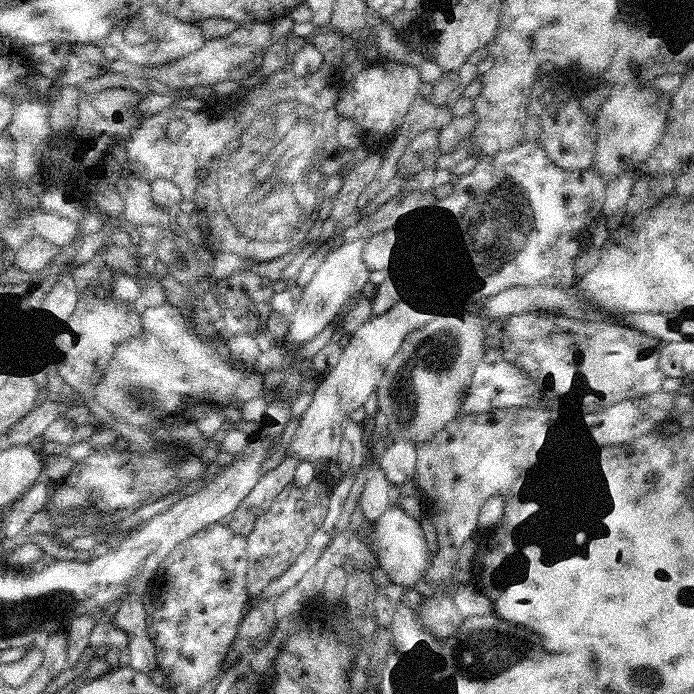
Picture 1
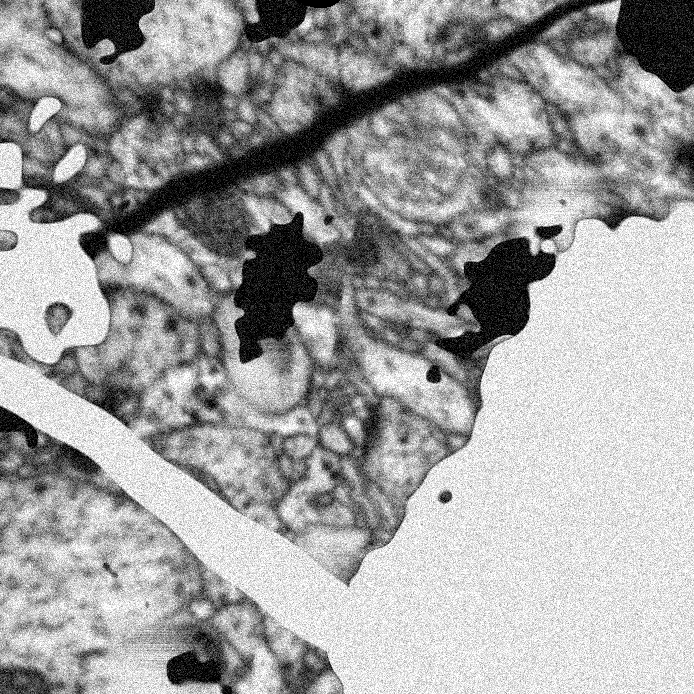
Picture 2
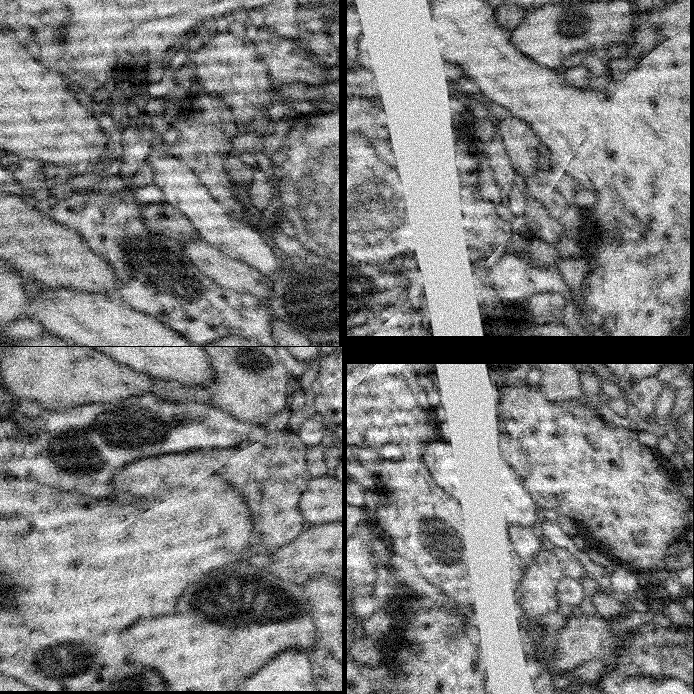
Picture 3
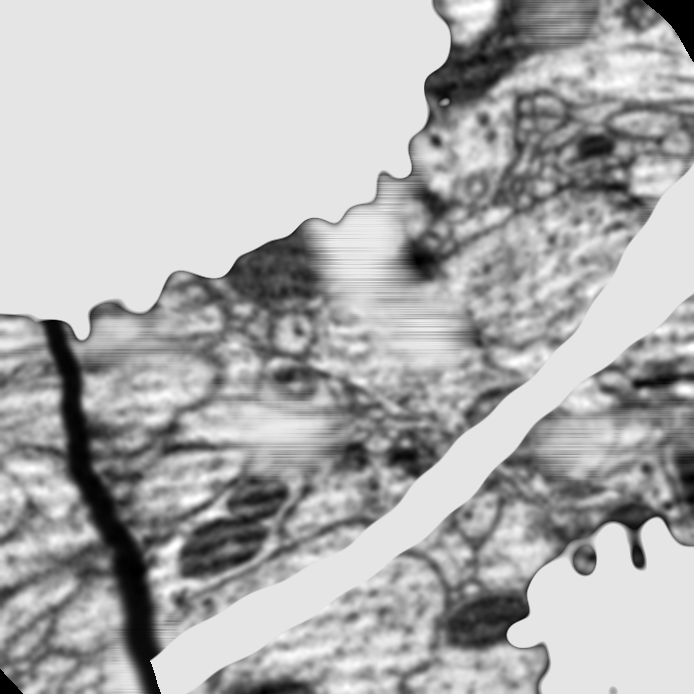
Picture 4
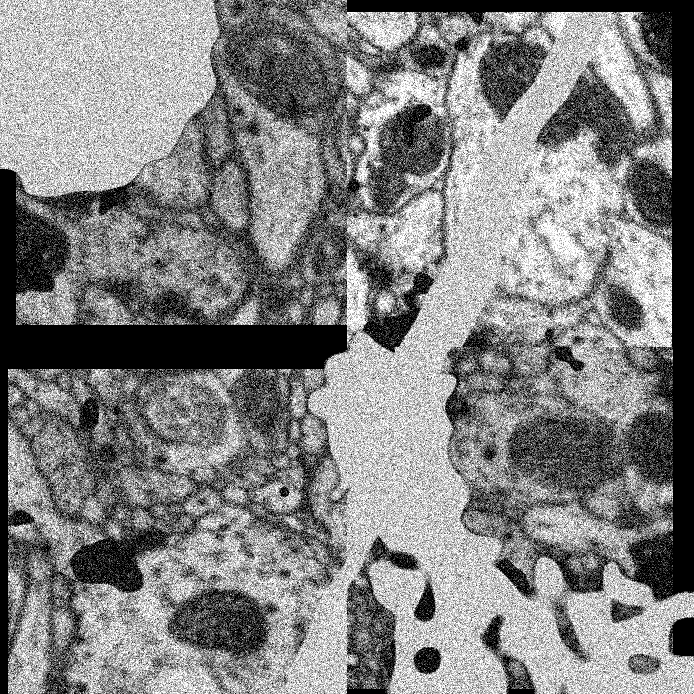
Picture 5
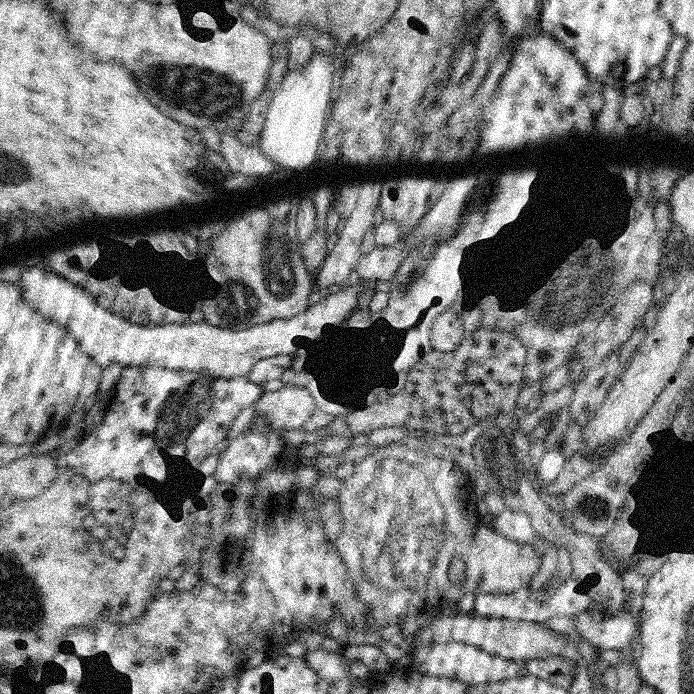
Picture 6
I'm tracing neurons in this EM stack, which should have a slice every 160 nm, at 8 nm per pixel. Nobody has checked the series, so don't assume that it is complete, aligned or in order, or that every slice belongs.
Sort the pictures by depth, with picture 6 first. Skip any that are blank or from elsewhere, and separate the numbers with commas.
6, 1, 2, 3, 4, 5

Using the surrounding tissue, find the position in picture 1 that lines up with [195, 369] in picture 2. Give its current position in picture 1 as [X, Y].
[500, 373]

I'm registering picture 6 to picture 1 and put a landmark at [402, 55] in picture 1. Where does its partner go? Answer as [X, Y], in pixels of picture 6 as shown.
[263, 621]

